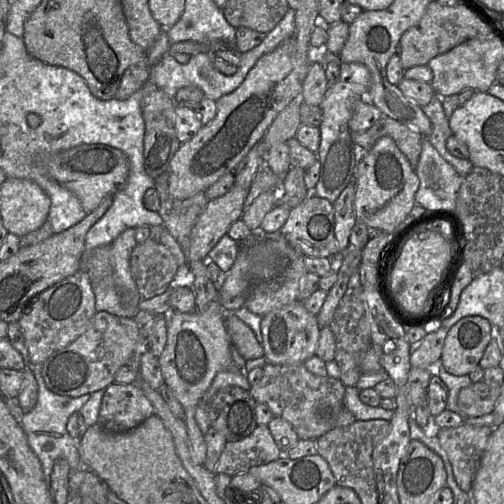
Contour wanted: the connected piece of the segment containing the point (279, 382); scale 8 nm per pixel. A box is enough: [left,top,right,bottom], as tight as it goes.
[250,362,346,440]

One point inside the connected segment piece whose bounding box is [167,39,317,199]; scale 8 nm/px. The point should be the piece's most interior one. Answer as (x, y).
(243, 116)

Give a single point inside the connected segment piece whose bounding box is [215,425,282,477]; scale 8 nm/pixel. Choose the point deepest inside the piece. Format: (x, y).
(259, 448)

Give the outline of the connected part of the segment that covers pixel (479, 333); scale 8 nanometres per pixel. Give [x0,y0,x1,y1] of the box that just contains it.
[441,316,497,376]

